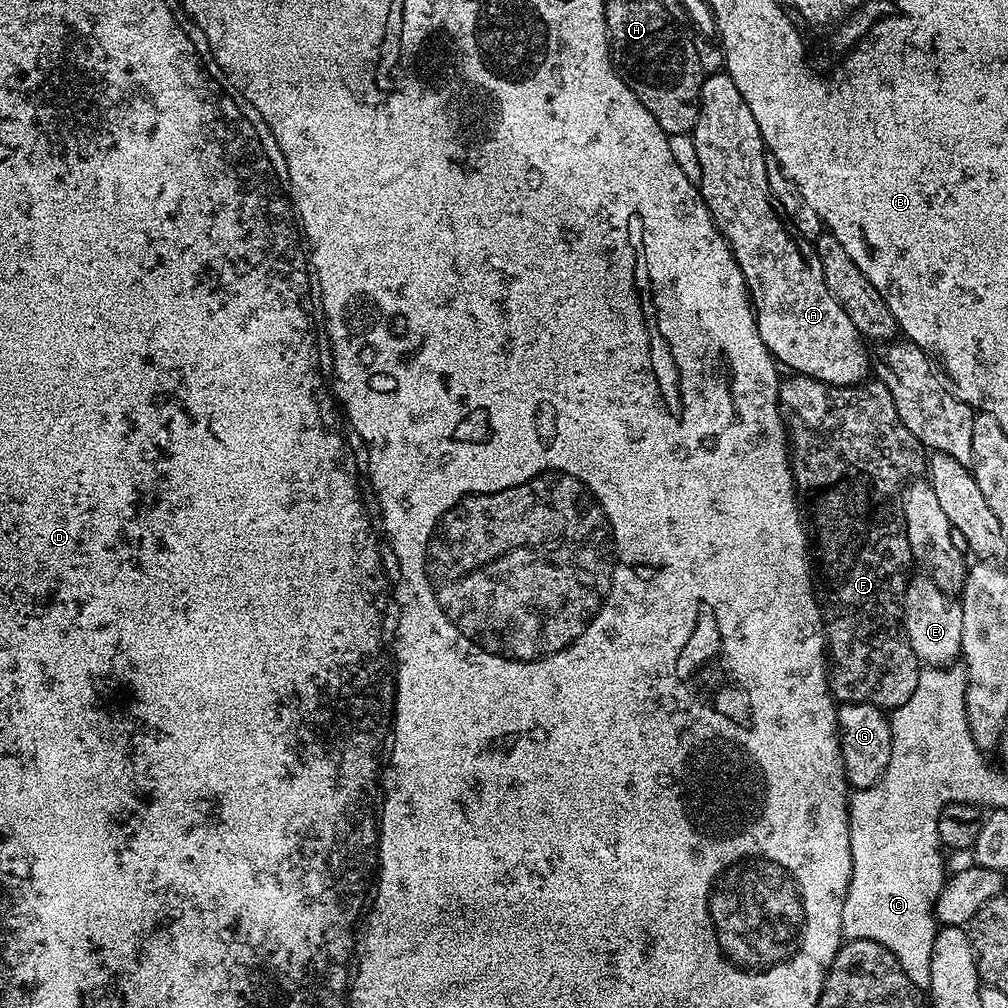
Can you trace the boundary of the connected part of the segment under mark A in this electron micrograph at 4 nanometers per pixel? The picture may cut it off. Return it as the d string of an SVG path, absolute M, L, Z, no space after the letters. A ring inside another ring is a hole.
M719 71L713 76L711 73L704 77L700 91L700 116L690 135L694 150L698 150L698 166L702 166L698 181L700 193L710 210L712 221L716 223L716 229L732 247L732 257L742 270L752 301L752 311L756 314L758 334L762 334L762 342L766 342L777 361L783 367L785 364L792 368L788 370L793 373L818 378L834 386L863 384L870 376L870 352L866 341L854 322L850 322L846 310L838 306L834 294L826 290L826 282L822 278L822 262L818 262L815 247L797 235L787 216L772 199L766 174L764 139L758 130L758 122L754 122L754 114L750 114L746 98L738 94L734 78L730 78L727 71Z

